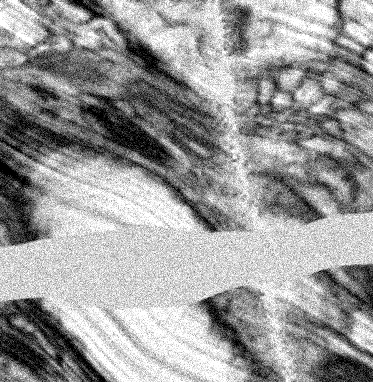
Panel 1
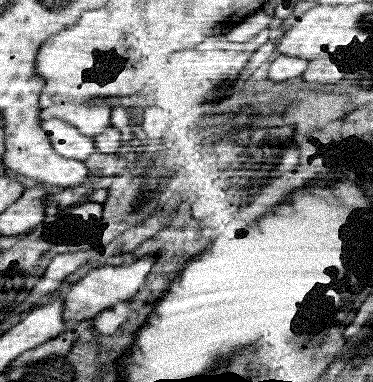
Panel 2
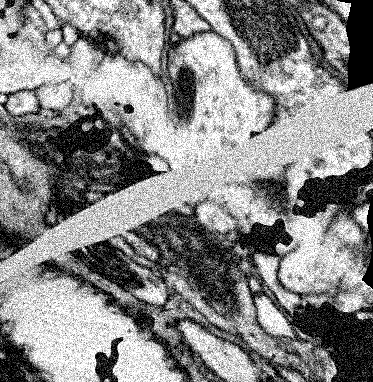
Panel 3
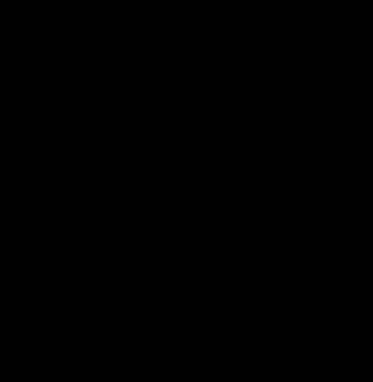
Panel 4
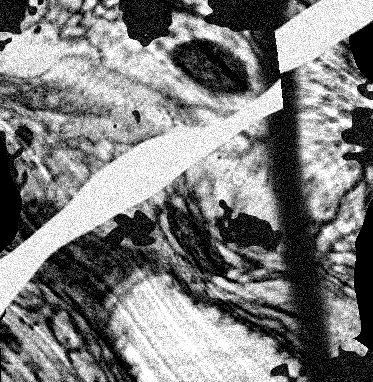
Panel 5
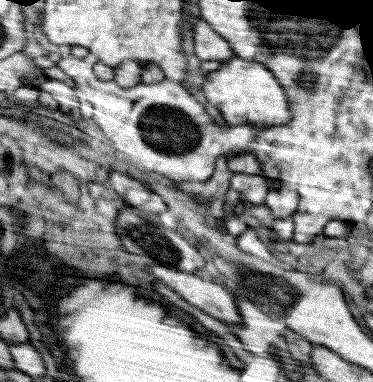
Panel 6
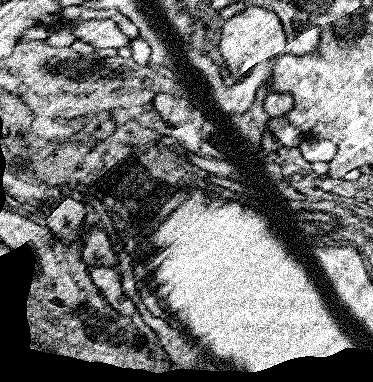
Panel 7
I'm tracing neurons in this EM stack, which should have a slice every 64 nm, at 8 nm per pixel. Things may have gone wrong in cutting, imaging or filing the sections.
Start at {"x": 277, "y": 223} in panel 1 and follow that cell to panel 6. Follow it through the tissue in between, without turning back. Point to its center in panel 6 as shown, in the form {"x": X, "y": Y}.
{"x": 208, "y": 297}

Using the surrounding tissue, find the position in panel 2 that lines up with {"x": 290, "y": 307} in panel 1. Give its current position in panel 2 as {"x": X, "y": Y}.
{"x": 94, "y": 312}

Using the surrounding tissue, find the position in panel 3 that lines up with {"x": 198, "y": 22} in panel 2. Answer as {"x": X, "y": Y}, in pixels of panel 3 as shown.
{"x": 126, "y": 32}

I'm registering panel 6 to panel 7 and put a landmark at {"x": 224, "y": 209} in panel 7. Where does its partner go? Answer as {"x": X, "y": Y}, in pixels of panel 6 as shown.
{"x": 136, "y": 311}

